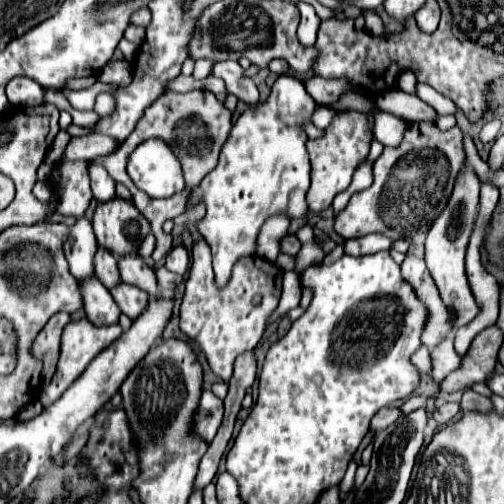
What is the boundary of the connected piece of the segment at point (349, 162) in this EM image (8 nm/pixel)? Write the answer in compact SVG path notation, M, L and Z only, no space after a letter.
M354 110L338 112L320 138L306 142L306 150L312 162L312 184L310 184L310 192L306 194L308 212L318 214L330 208L334 196L350 186L354 170L368 156L370 142L372 142L372 126L360 112Z

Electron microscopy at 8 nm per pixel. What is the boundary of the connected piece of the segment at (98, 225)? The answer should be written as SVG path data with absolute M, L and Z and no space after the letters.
M118 196L110 202L98 202L92 224L98 244L108 248L116 258L136 254L138 244L150 232L150 224L136 206Z

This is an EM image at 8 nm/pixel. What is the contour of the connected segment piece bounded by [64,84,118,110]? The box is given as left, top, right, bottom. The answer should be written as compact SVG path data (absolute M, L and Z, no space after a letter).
M96 84L92 88L88 88L86 92L72 90L72 92L64 92L64 94L66 94L68 102L72 104L72 108L76 108L76 110L92 110L96 96L102 94L102 92L108 94L110 90L118 90L118 86L116 84Z

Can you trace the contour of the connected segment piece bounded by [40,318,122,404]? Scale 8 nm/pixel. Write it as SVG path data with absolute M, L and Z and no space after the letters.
M80 318L80 320L70 320L70 324L66 324L66 330L62 334L62 346L60 346L60 360L58 360L58 370L52 378L52 382L42 390L40 394L40 402L42 404L52 404L56 402L66 390L68 386L86 370L86 366L106 348L110 346L118 336L122 334L120 324L114 326L94 326L88 318Z

